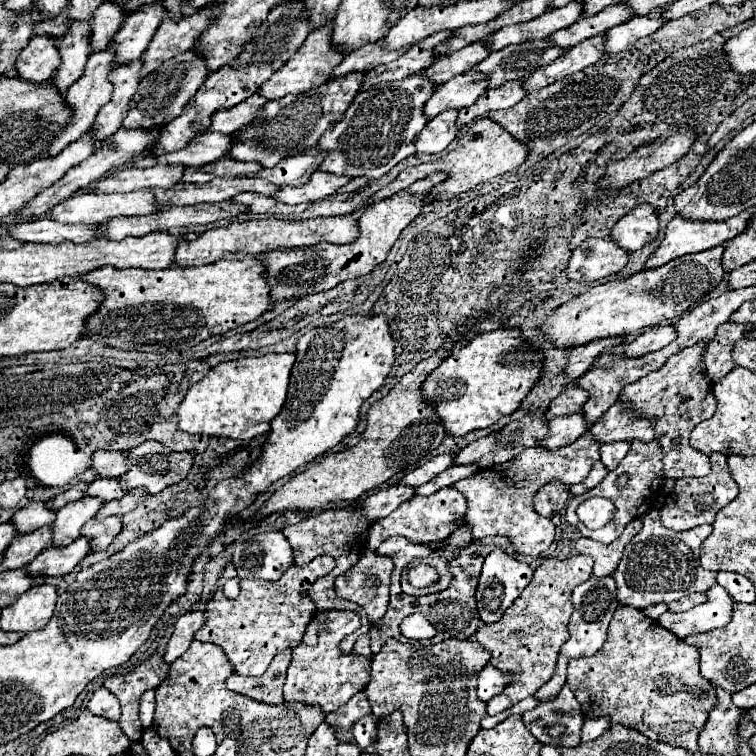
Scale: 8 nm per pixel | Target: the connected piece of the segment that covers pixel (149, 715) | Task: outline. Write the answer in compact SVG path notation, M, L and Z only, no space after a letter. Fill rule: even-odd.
M145 691L145 693L141 695L141 709L139 709L143 727L149 727L149 725L151 725L151 721L153 721L153 711L155 711L155 691Z

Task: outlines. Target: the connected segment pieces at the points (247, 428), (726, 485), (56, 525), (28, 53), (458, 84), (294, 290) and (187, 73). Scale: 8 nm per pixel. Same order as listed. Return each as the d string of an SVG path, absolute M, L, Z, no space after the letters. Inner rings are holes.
M269 353L263 357L247 357L215 365L207 377L195 383L187 391L187 397L179 403L179 429L229 439L253 439L269 433L271 419L285 403L293 363L295 355L291 353Z
M711 453L711 473L701 479L693 479L693 477L677 479L675 487L671 489L671 493L665 499L665 505L659 511L659 517L667 529L685 531L695 525L713 523L717 511L735 497L737 497L737 483L729 475L727 457L723 453Z
M83 497L77 501L71 501L69 505L65 505L63 509L59 509L55 515L55 521L51 525L53 531L53 539L49 543L49 547L65 547L69 543L73 543L81 533L81 525L87 523L97 509L101 507L101 501L97 497Z
M35 35L31 37L29 45L21 51L17 59L17 71L19 71L19 77L27 81L43 83L53 77L59 63L61 63L61 57L57 53L57 39Z
M463 73L447 81L445 85L437 87L431 95L431 99L423 105L423 113L427 119L433 119L435 115L449 111L449 109L461 109L469 107L485 93L487 79L483 73Z
M433 173L421 181L415 181L407 189L373 203L363 209L359 217L359 237L353 243L347 245L331 245L331 243L319 243L313 247L303 247L303 249L277 249L269 253L257 255L257 261L265 265L265 279L271 287L271 301L279 303L285 299L303 299L313 293L325 293L339 285L341 281L355 279L359 275L367 275L373 267L377 267L397 241L399 233L421 213L423 209L423 199L425 193L445 181L447 175L443 173Z
M191 49L165 61L157 71L149 73L147 77L141 79L137 93L133 95L133 105L127 113L127 117L123 119L123 127L153 129L153 127L163 127L165 123L173 121L175 117L181 115L183 107L193 99L193 95L197 93L201 83L205 83L205 77L207 77L205 61L201 61L201 57L197 57L197 53L191 53Z

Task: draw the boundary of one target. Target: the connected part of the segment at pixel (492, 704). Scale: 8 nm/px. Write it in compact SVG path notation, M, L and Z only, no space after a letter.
M491 699L491 701L487 701L487 713L489 715L499 715L499 713L503 713L505 709L509 709L509 707L513 707L515 703L519 703L521 699Z

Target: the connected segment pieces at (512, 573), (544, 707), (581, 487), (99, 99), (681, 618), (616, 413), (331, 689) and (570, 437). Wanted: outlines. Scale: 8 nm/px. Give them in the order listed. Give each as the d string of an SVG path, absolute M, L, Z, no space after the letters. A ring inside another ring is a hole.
M503 547L493 549L485 557L485 563L483 563L483 569L481 569L481 577L479 577L479 585L477 585L477 595L475 595L477 597L477 611L479 611L479 617L483 619L483 623L495 623L495 621L499 621L499 617L503 615L503 611L529 585L531 577L533 577L533 569L527 563L515 559Z
M565 685L553 701L539 703L533 711L523 713L523 723L539 743L549 743L555 747L559 745L575 747L581 741L583 713L573 691L569 689L569 685ZM557 723L565 725L565 731L559 737L551 737L547 727Z
M597 461L597 463L591 467L591 471L589 471L587 479L585 479L585 481L581 481L581 483L577 483L577 485L573 485L571 493L573 493L573 495L581 495L581 493L585 493L585 491L589 491L589 489L597 487L597 485L605 479L605 475L607 475L607 473L609 473L609 471L607 471L607 467L605 467L601 461Z
M111 41L107 49L103 49L103 51L97 51L97 53L91 53L91 55L89 55L89 61L87 61L87 67L85 67L83 77L81 77L79 81L75 81L75 83L67 89L67 93L65 93L65 101L73 107L75 115L73 115L73 119L69 121L69 125L65 127L65 131L63 131L61 135L57 135L57 137L55 137L55 141L49 145L49 149L41 153L41 157L57 155L57 153L59 153L65 145L69 145L69 143L77 141L77 139L81 137L81 133L85 133L87 129L91 129L91 125L93 125L93 121L95 121L95 117L97 117L99 109L101 109L101 107L103 107L109 99L111 99L113 83L109 81L109 73L111 73L113 69L115 69L115 49L113 49L113 41Z
M713 585L713 589L709 589L709 593L707 593L705 603L681 613L681 615L673 615L667 611L657 621L661 625L665 625L665 629L669 629L671 633L681 633L681 639L683 639L689 633L725 627L731 621L733 605L735 605L735 601L731 599L731 595L721 585Z
M615 403L599 417L599 421L589 429L589 433L593 433L593 437L601 445L613 441L649 443L653 441L653 423L649 419L631 417L623 405Z
M321 611L313 613L301 643L293 649L293 659L287 669L287 679L283 685L285 701L301 701L305 705L317 705L325 713L343 707L357 691L369 683L369 665L365 657L355 653L341 653L341 639L361 627L361 619L353 611Z
M573 413L569 417L551 417L547 415L549 419L549 437L539 441L541 447L547 447L547 449L557 449L557 447L563 447L563 445L569 445L571 441L575 441L579 435L583 435L587 431L587 421L585 421L585 415L583 413Z

